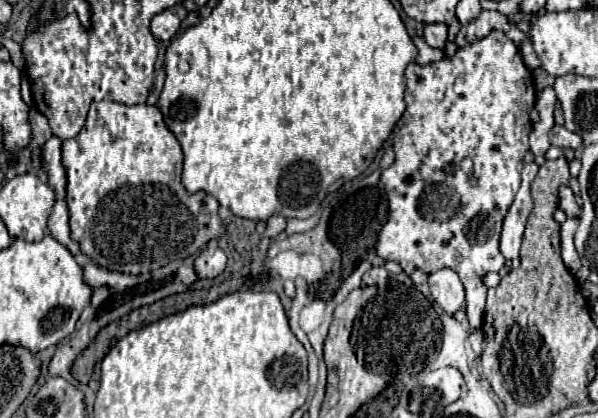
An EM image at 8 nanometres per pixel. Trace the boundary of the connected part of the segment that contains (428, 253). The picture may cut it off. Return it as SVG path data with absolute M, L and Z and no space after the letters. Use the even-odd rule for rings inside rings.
M493 30L489 36L459 48L451 58L445 56L427 66L411 62L405 70L405 84L407 110L395 132L395 162L381 172L389 200L389 220L377 238L377 256L397 262L407 274L415 268L425 274L441 268L455 270L465 286L469 324L481 328L487 300L487 288L481 278L487 272L499 272L505 264L499 252L499 234L503 218L521 186L523 158L529 152L529 134L533 128L529 112L535 106L531 70L523 64L515 42L505 32ZM463 158L473 160L469 174L461 170ZM449 210L455 210L451 218Z

